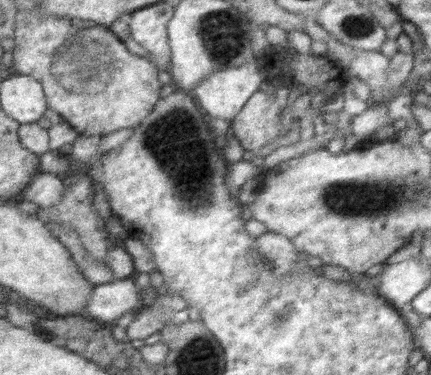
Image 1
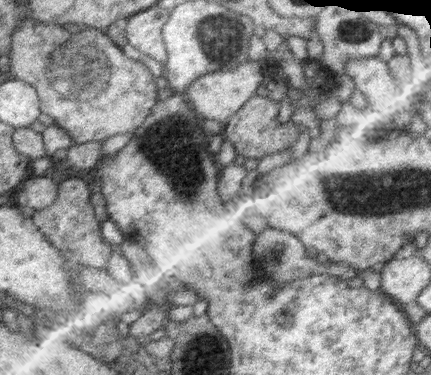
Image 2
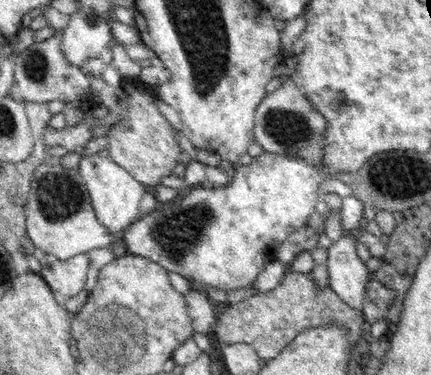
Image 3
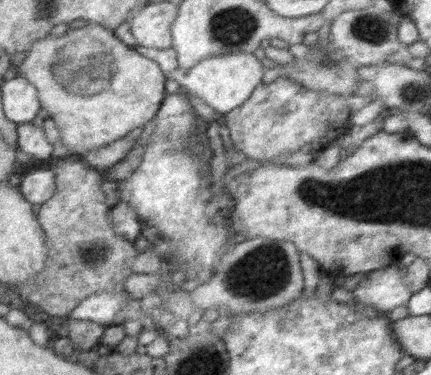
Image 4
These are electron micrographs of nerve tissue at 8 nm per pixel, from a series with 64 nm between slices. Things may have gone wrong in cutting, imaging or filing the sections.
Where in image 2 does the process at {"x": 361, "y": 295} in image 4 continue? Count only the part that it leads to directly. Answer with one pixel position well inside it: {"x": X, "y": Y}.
{"x": 405, "y": 279}

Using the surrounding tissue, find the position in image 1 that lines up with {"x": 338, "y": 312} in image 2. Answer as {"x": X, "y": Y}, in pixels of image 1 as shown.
{"x": 333, "y": 316}

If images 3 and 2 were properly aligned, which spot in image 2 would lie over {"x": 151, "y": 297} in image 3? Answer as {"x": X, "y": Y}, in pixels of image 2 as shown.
{"x": 112, "y": 111}

